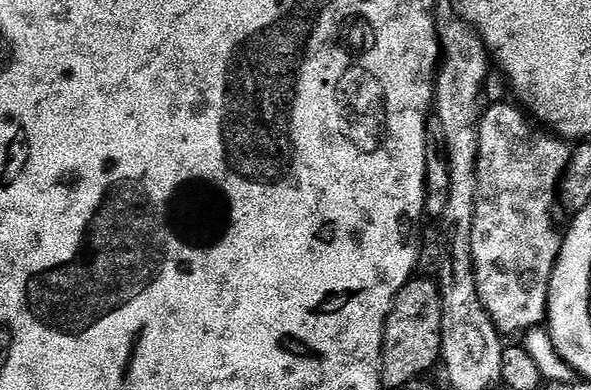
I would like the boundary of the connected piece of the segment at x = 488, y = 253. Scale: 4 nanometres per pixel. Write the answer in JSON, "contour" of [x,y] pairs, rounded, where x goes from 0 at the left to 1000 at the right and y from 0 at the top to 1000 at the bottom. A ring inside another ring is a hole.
{"contour":[[[853,256],[826,269],[826,282],[809,295],[807,497],[799,574],[799,672],[810,772],[851,862],[883,859],[924,828],[929,728],[953,633],[953,600],[939,582],[939,528],[942,538],[942,500],[970,392],[954,356],[907,318],[876,269],[861,264]]]}

